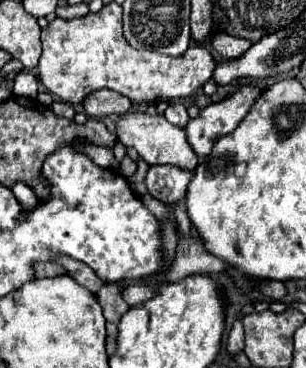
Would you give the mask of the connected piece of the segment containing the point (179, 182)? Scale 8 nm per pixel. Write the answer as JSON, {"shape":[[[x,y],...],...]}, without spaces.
{"shape":[[[169,164],[151,166],[147,172],[147,188],[161,202],[177,202],[185,196],[193,174],[193,170],[181,170],[179,166]]]}

